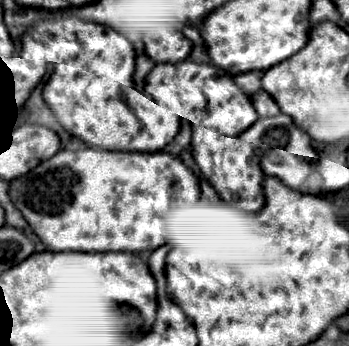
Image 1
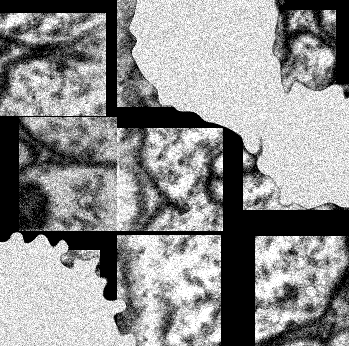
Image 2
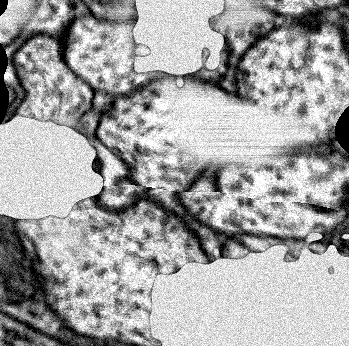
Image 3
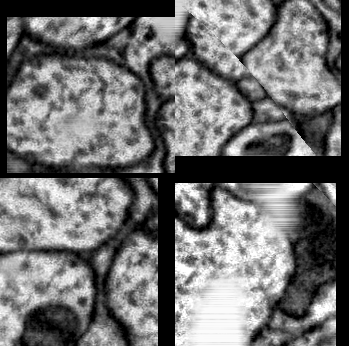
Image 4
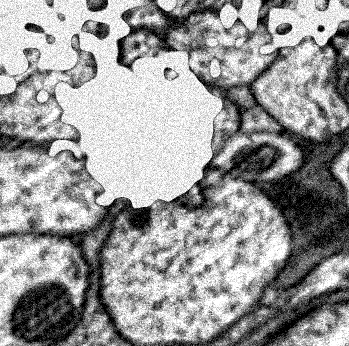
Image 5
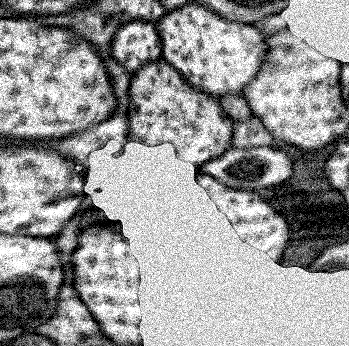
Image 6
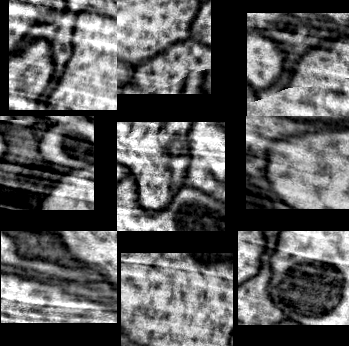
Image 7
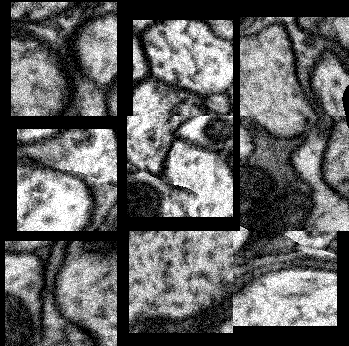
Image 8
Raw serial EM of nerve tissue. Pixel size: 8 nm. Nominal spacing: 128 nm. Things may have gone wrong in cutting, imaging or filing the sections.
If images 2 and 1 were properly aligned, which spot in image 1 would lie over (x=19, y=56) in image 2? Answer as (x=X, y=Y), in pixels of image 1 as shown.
(x=26, y=20)

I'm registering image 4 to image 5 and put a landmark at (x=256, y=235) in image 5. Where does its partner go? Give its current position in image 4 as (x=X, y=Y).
(x=252, y=254)

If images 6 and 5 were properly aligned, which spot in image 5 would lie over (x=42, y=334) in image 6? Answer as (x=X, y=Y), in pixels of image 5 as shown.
(x=54, y=345)

